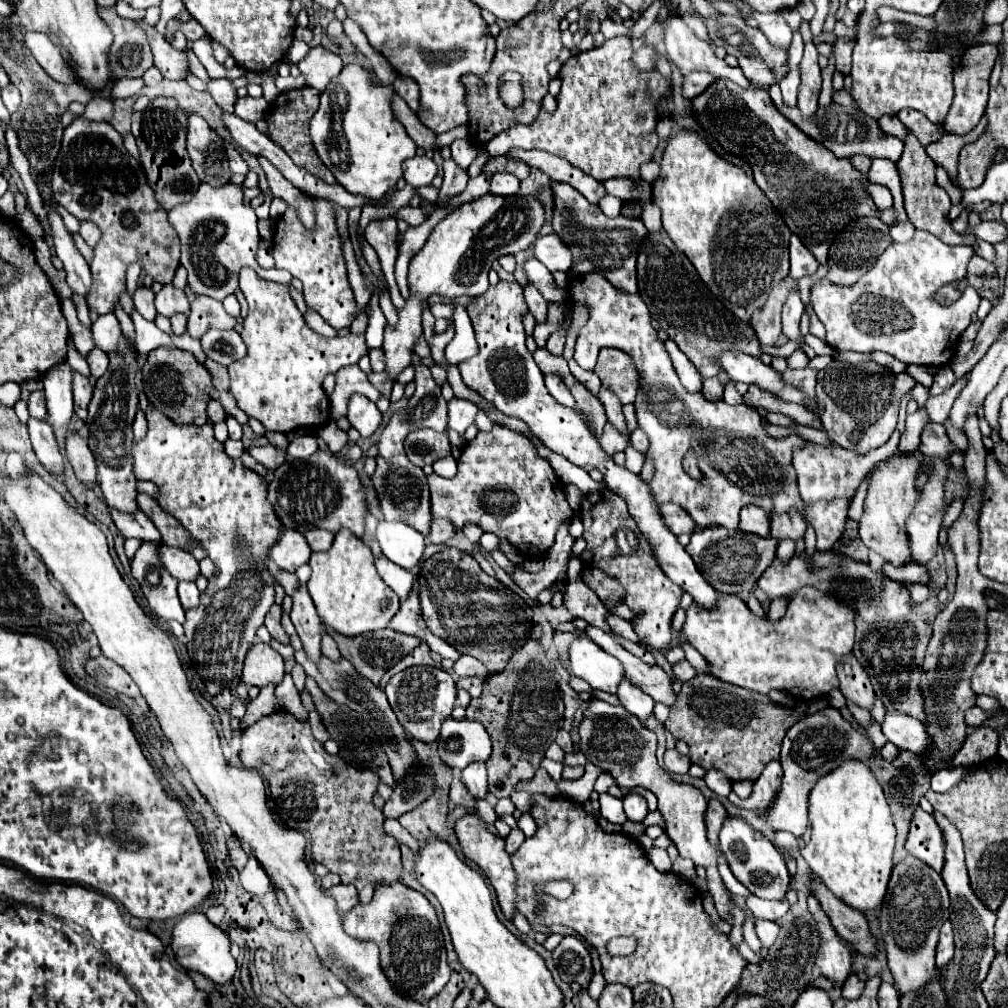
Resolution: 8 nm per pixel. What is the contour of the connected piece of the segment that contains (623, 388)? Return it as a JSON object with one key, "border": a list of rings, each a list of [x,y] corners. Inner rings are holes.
{"border":[[[601,349],[595,373],[599,375],[601,383],[619,397],[623,405],[635,401],[639,377],[627,353],[619,349]]]}

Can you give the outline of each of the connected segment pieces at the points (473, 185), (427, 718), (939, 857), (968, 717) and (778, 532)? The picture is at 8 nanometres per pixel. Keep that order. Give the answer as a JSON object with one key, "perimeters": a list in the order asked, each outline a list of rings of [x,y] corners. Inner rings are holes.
{"perimeters":[[[[483,173],[479,177],[475,177],[475,179],[471,179],[467,183],[467,189],[461,195],[457,195],[455,199],[451,199],[451,203],[445,209],[455,209],[457,205],[461,205],[465,201],[473,201],[473,199],[479,199],[481,195],[487,195],[489,181],[491,181],[491,175],[483,175]]],[[[409,667],[409,669],[391,677],[391,681],[385,687],[385,693],[389,697],[393,713],[397,715],[399,723],[405,729],[405,733],[417,741],[433,743],[439,737],[441,721],[445,721],[455,707],[457,689],[455,689],[455,679],[443,669]]],[[[923,809],[915,811],[915,819],[911,823],[911,831],[905,843],[905,849],[917,859],[925,861],[935,871],[943,869],[945,863],[945,837],[941,827],[937,825],[931,813]]],[[[976,705],[965,713],[965,721],[969,726],[978,727],[987,719],[990,719],[993,715],[985,713],[980,707]]],[[[789,509],[785,513],[777,513],[773,511],[771,515],[771,537],[775,539],[793,539],[793,541],[799,541],[803,535],[805,535],[805,529],[807,529],[807,523],[805,523],[805,517],[799,515],[797,509]]]]}

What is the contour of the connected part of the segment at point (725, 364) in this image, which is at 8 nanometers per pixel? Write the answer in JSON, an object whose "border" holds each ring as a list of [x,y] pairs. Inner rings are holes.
{"border":[[[723,351],[719,361],[721,361],[723,371],[727,371],[727,375],[733,381],[755,383],[761,389],[771,391],[775,397],[781,397],[781,399],[793,401],[793,403],[803,403],[801,391],[787,387],[781,381],[781,373],[777,373],[773,367],[765,365],[761,359],[755,359],[747,353],[741,353],[741,351]]]}

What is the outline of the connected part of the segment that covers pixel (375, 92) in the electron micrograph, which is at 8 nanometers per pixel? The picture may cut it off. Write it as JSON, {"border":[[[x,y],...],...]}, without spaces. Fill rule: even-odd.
{"border":[[[345,65],[321,93],[319,111],[309,123],[309,133],[323,165],[349,193],[363,195],[371,201],[379,201],[395,189],[403,175],[403,161],[417,151],[405,127],[393,117],[391,93],[391,87],[371,81],[369,71],[361,65]]]}

